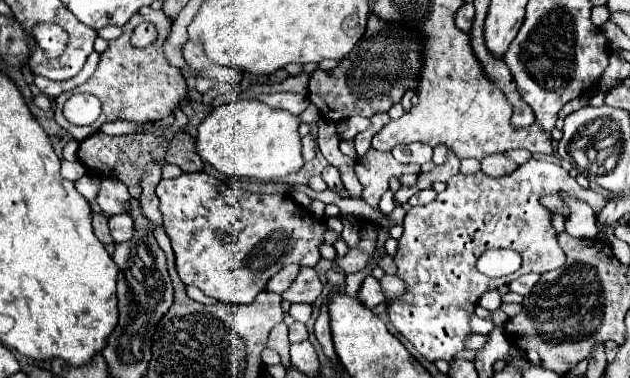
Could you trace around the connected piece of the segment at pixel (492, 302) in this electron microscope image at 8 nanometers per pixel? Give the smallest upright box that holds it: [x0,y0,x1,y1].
[478,290,502,312]

